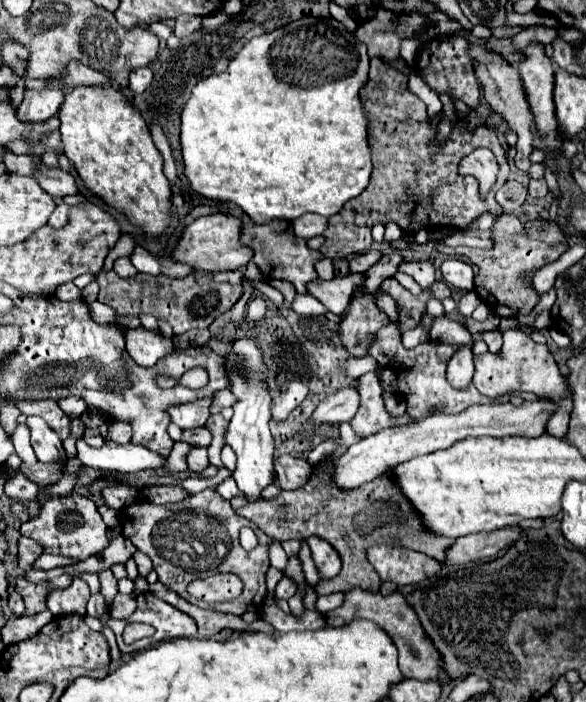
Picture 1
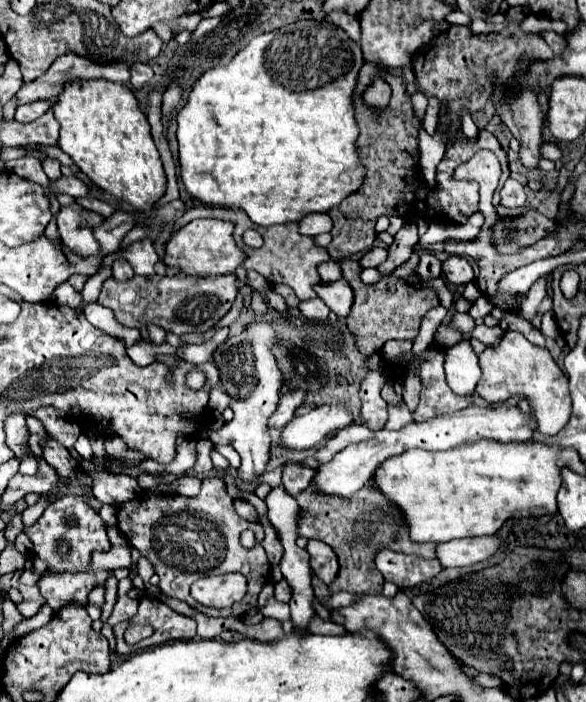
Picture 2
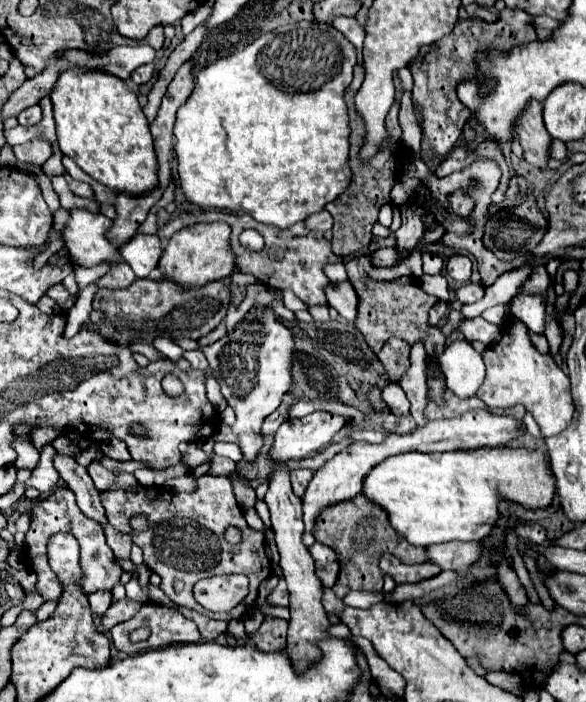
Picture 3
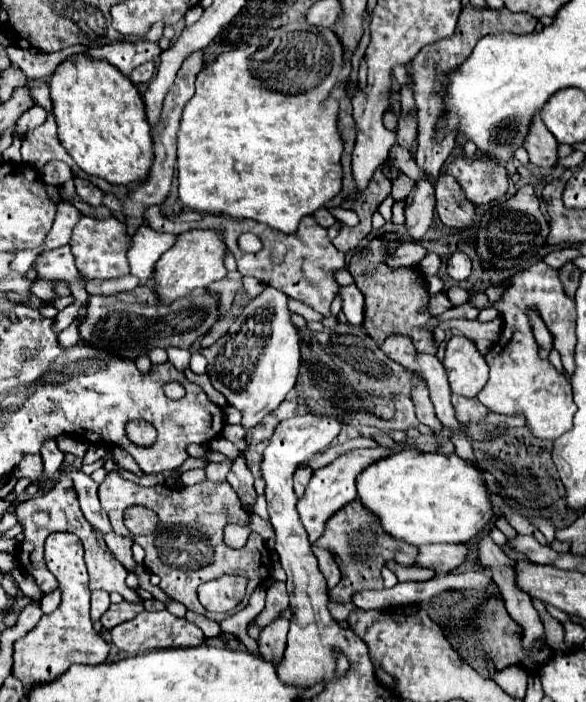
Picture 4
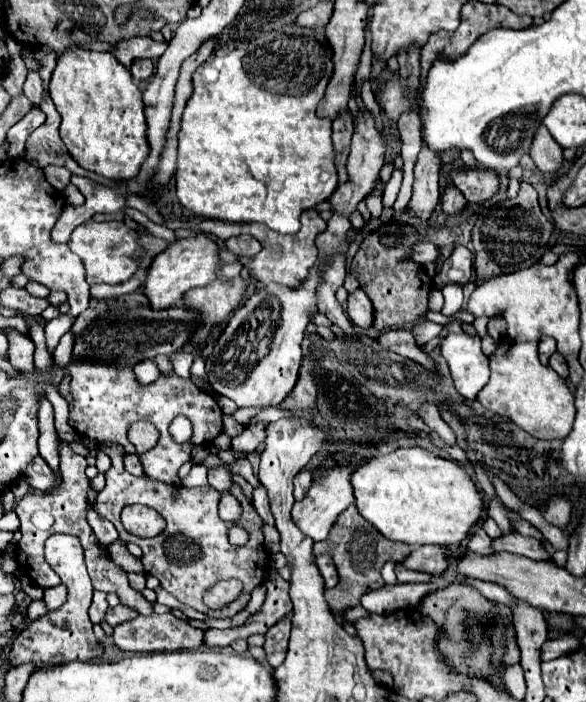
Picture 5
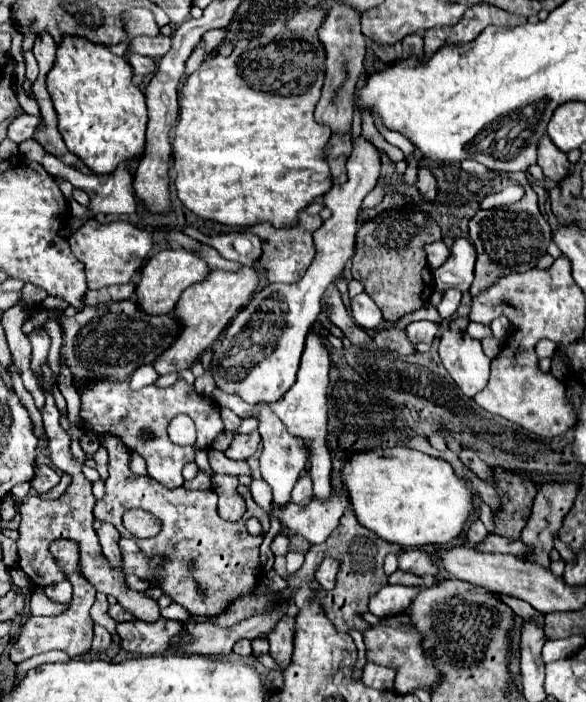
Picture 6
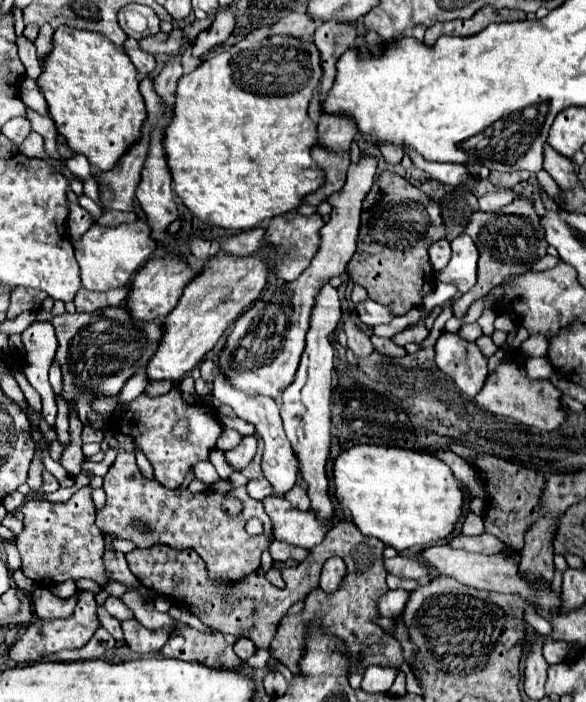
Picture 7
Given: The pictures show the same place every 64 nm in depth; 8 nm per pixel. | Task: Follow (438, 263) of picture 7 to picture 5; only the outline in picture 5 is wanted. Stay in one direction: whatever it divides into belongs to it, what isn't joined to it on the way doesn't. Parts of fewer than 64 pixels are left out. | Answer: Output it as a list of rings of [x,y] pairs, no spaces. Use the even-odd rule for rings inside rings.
[[[420,242],[414,246],[414,254],[412,260],[420,262],[420,264],[428,264],[428,262],[436,262],[440,258],[440,248],[432,242]]]

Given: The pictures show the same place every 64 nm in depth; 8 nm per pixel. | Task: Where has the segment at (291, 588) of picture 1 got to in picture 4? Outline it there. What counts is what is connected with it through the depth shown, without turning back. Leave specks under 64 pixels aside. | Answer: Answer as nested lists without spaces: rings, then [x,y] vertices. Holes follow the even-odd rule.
[[[276,580],[266,590],[266,608],[254,618],[254,624],[262,630],[264,626],[268,626],[276,618],[280,618],[280,614],[288,608],[290,608],[290,598],[288,598],[288,592],[286,592],[286,584]]]

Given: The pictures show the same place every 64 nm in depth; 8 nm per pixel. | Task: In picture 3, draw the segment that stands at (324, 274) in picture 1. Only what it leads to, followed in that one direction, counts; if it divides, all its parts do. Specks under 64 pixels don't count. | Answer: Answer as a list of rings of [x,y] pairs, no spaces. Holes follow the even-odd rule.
[[[332,264],[332,266],[324,268],[324,270],[326,270],[326,276],[330,276],[332,282],[344,282],[344,280],[348,280],[344,264]]]

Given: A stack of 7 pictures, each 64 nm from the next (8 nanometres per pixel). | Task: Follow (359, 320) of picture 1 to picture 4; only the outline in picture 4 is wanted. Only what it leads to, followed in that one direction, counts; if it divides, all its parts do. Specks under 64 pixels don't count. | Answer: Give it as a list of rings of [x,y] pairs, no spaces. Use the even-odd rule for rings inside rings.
[[[398,234],[390,236],[376,236],[370,240],[368,248],[356,252],[348,264],[348,272],[354,276],[356,286],[360,292],[364,292],[366,300],[366,316],[364,316],[364,328],[368,334],[382,344],[386,336],[390,334],[406,334],[414,340],[414,346],[418,352],[436,354],[436,346],[432,342],[432,316],[428,312],[428,290],[426,290],[426,278],[422,272],[416,272],[416,268],[390,268],[386,260],[394,254],[394,250],[402,244],[402,238]]]

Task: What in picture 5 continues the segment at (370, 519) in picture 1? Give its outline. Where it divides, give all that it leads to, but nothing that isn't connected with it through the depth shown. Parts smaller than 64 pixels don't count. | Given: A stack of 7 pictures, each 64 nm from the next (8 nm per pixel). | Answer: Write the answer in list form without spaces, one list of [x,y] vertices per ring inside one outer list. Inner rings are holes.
[[[352,504],[352,508],[344,510],[340,514],[340,518],[336,520],[328,540],[322,540],[313,545],[314,559],[321,554],[330,554],[338,568],[338,576],[340,576],[338,584],[332,590],[324,592],[324,596],[328,596],[328,606],[330,606],[330,612],[336,618],[336,622],[346,624],[346,620],[344,620],[346,608],[360,606],[360,598],[366,592],[384,586],[380,570],[386,560],[402,562],[402,558],[408,556],[410,550],[412,548],[406,544],[396,544],[392,540],[384,540],[384,536],[380,536],[380,532],[376,532],[376,528],[372,528],[368,522],[362,520],[362,516],[356,512],[354,504]]]

